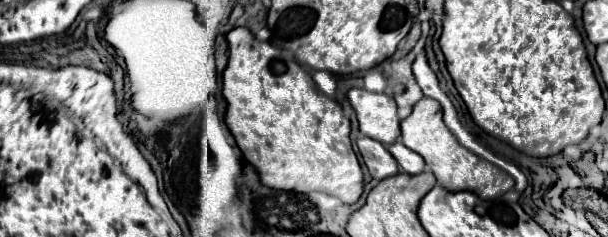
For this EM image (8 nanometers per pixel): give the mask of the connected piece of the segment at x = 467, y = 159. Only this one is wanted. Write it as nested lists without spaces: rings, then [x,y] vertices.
[[[435,99],[419,101],[419,105],[415,105],[413,113],[405,121],[401,121],[401,141],[405,147],[409,147],[411,151],[415,151],[423,157],[425,165],[429,165],[429,169],[437,177],[439,185],[445,189],[473,191],[477,197],[481,197],[485,201],[493,201],[493,199],[501,197],[505,191],[513,189],[515,181],[507,173],[499,171],[489,161],[483,161],[469,149],[463,149],[463,145],[459,145],[459,141],[455,141],[455,137],[443,123],[443,109],[441,109],[439,101],[435,101]]]

